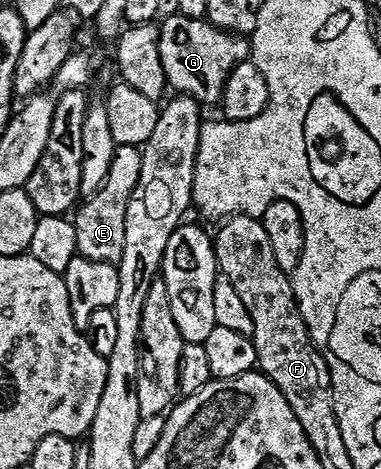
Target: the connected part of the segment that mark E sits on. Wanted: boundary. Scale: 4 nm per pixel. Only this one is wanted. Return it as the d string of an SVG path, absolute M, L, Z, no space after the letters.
M117 147L114 161L110 161L110 173L106 173L102 189L98 189L98 193L91 196L75 212L77 215L74 215L74 224L77 229L79 258L120 264L122 253L126 253L126 209L130 209L130 197L134 197L138 177L142 177L141 148Z

